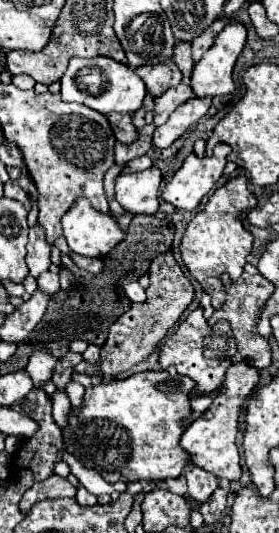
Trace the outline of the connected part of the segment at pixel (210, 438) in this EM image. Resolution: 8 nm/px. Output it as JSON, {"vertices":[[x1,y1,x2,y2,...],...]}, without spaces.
{"vertices":[[239,362,233,364,223,378,223,384,213,398,211,406,189,426,185,428,181,436,181,446,183,450,191,456,191,464,215,474,217,478,227,478,227,480,239,480,241,476,241,466,239,466,239,450,237,450,237,418,241,414,241,408,245,404,245,398,255,390,259,382,259,370,255,370,249,362]]}

